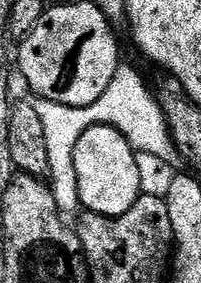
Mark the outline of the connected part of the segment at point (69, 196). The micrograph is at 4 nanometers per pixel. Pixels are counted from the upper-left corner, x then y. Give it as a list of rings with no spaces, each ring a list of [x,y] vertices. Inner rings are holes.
[[[123,63],[115,71],[110,86],[95,103],[87,107],[71,107],[70,105],[55,103],[53,100],[39,96],[30,98],[30,105],[39,111],[39,119],[43,119],[43,135],[47,135],[47,159],[49,160],[49,176],[51,188],[57,194],[57,210],[63,215],[76,214],[82,208],[77,194],[77,180],[75,179],[75,143],[79,143],[79,135],[96,125],[110,125],[125,136],[127,143],[137,153],[159,155],[159,159],[176,162],[179,154],[173,146],[173,140],[167,127],[167,119],[157,103],[154,92],[149,89],[141,73],[132,69],[129,63]]]

